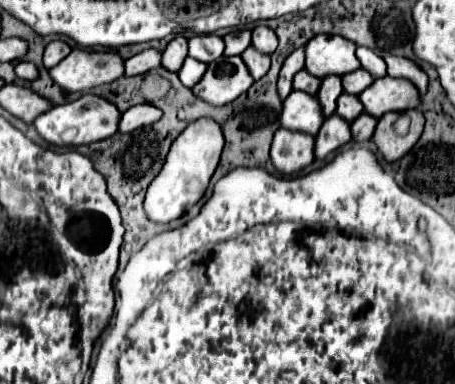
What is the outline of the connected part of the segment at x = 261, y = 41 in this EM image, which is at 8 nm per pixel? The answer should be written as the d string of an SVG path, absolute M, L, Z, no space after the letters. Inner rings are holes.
M255 27L253 29L253 47L257 51L271 55L277 49L277 35L269 27Z

